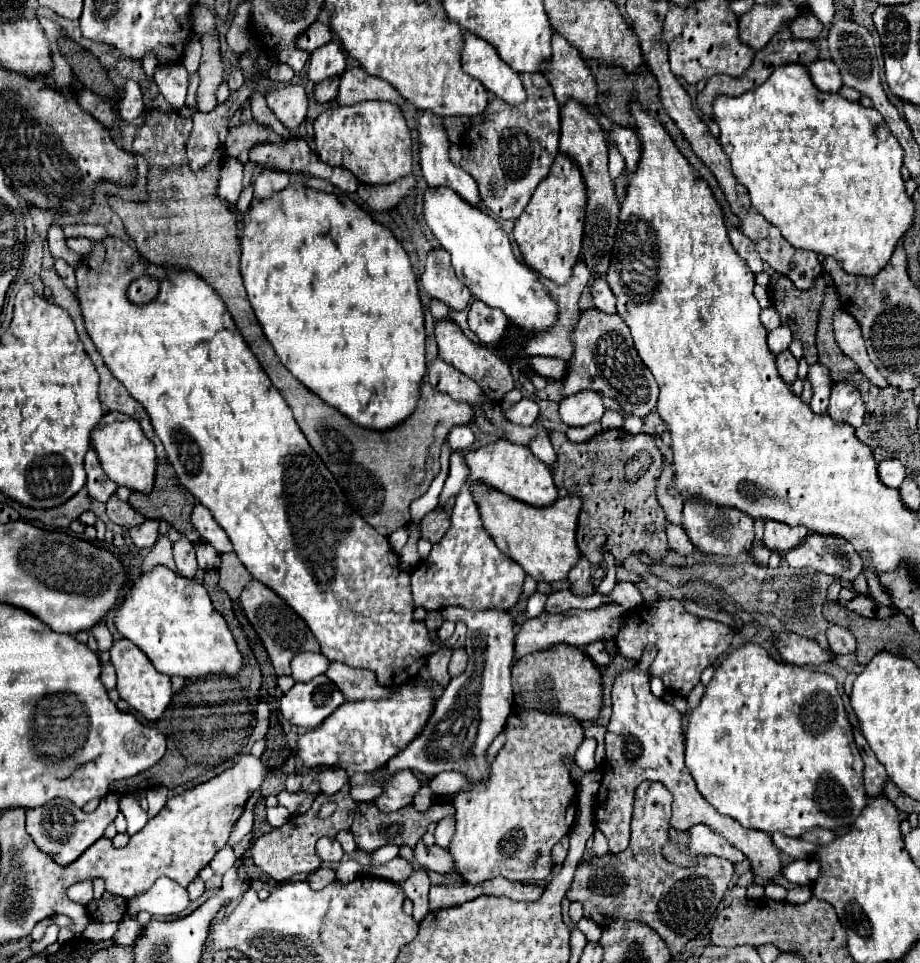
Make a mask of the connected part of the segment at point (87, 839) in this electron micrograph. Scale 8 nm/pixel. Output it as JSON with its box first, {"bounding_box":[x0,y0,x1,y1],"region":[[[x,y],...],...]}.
{"bounding_box":[26,794,120,866],"region":[[[106,794],[100,800],[100,806],[90,814],[82,812],[82,808],[76,808],[70,800],[64,798],[50,800],[44,806],[26,810],[26,832],[30,834],[38,850],[48,854],[56,864],[68,866],[74,860],[78,860],[86,848],[90,848],[96,840],[102,838],[106,826],[112,824],[120,812],[118,800],[120,800],[118,794]]]}

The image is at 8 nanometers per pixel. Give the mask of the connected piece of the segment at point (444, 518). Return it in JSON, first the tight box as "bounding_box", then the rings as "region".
{"bounding_box":[420,510,450,544],"region":[[[432,510],[420,520],[422,538],[432,544],[436,544],[446,534],[448,528],[450,528],[450,514],[446,514],[444,510]]]}

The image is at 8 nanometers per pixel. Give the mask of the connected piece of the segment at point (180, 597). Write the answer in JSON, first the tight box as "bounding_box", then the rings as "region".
{"bounding_box":[114,566,242,676],"region":[[[166,566],[142,572],[134,580],[134,588],[130,588],[124,602],[116,608],[114,626],[148,656],[155,668],[168,676],[234,676],[242,668],[242,654],[236,648],[226,620],[214,610],[206,588],[194,580],[182,578]]]}

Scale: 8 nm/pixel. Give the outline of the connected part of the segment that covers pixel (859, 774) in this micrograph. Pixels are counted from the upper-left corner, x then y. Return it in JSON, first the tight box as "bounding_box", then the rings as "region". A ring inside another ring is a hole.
{"bounding_box":[686,644,868,838],"region":[[[746,644],[738,650],[734,650],[718,668],[714,678],[710,680],[710,684],[706,686],[706,694],[700,702],[700,706],[696,706],[690,716],[688,716],[688,728],[686,728],[686,766],[690,770],[690,774],[696,780],[696,786],[700,790],[700,794],[724,816],[730,816],[734,820],[738,820],[744,828],[754,828],[754,830],[762,830],[762,832],[782,832],[790,838],[800,838],[802,834],[806,834],[812,828],[828,828],[828,830],[836,830],[836,828],[844,828],[844,826],[852,826],[854,820],[860,816],[860,812],[866,808],[868,804],[868,796],[864,790],[864,762],[862,756],[854,744],[854,736],[852,736],[852,726],[848,722],[842,698],[836,690],[836,680],[828,674],[816,672],[810,666],[792,666],[786,662],[776,662],[768,656],[768,652],[764,648],[760,648],[758,644]]]}

